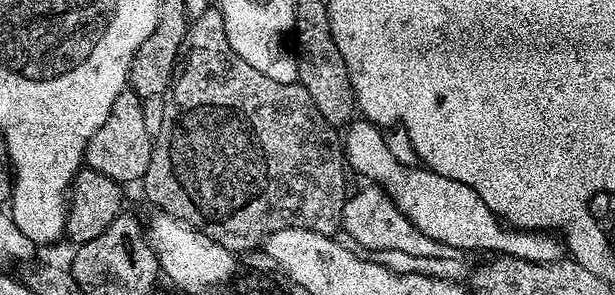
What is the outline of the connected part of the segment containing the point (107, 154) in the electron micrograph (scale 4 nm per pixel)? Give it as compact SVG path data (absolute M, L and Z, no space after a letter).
M128 87L117 96L103 127L99 127L87 143L84 164L88 168L120 183L140 182L144 178L155 144L154 134L147 131L143 120L144 106L142 97Z

